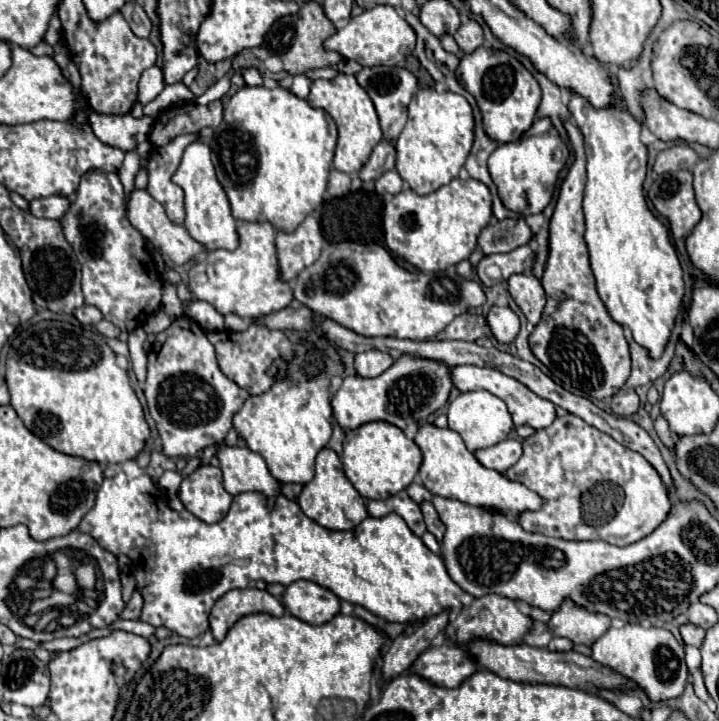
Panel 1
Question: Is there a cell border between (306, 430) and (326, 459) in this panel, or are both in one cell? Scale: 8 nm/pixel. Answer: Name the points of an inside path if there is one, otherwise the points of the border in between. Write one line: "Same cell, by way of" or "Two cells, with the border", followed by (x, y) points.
Two cells, with the border (302, 485), (308, 484), (315, 477), (314, 467), (317, 454), (323, 448), (327, 447)

